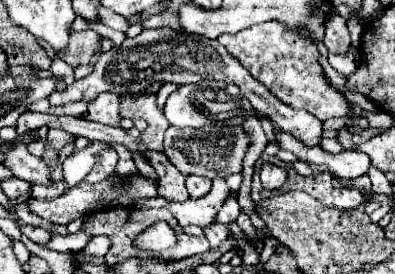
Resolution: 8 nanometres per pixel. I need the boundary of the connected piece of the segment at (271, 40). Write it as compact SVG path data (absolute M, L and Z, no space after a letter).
M266 22L252 28L246 28L238 34L222 34L218 42L234 56L256 80L260 80L276 98L292 108L302 108L314 114L320 122L328 118L356 118L354 110L350 110L348 100L336 88L330 88L330 82L324 76L322 66L318 64L318 50L314 42L298 36L294 28L286 28L286 24Z

